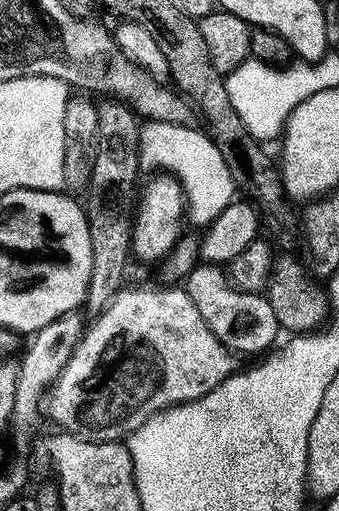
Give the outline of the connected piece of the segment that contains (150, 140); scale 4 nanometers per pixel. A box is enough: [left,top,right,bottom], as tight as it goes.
[139,122,237,226]

